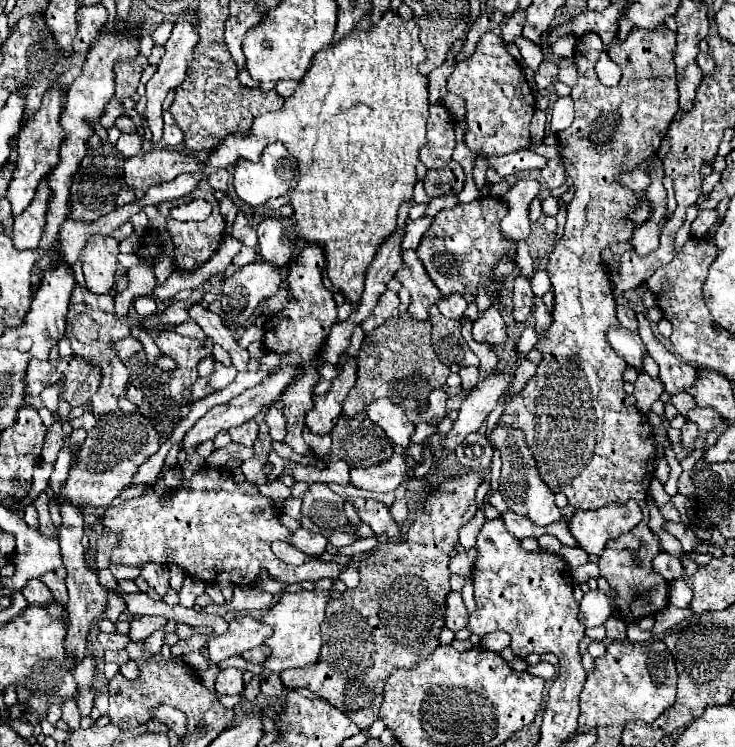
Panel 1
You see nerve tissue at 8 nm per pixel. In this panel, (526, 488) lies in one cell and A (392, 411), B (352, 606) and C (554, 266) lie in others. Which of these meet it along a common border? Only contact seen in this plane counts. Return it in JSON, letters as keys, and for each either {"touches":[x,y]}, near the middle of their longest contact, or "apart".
{"A":"apart","B":"apart","C":{"touches":[532,454]}}

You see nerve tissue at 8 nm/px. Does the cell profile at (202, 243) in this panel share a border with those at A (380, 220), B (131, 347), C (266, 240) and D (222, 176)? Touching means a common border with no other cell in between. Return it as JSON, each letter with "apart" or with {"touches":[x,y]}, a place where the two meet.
{"A":{"touches":[193,189]},"B":"apart","C":"apart","D":{"touches":[210,185]}}

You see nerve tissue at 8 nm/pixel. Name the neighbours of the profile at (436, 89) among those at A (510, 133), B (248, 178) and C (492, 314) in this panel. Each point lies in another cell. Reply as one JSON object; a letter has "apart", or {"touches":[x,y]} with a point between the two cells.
{"A":{"touches":[447,77]},"B":"apart","C":"apart"}

